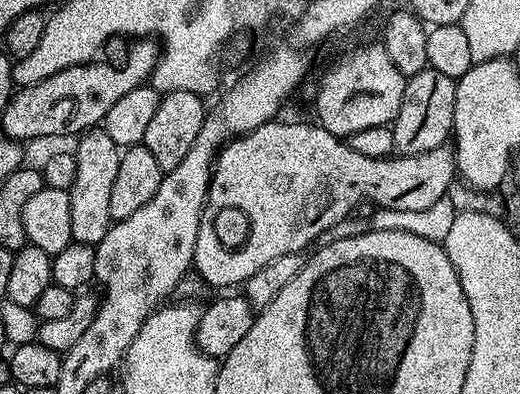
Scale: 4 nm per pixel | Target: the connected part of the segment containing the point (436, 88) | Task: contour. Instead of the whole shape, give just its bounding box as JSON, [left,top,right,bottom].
[390,69,456,157]

